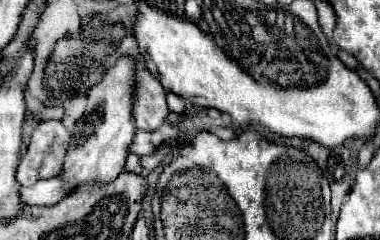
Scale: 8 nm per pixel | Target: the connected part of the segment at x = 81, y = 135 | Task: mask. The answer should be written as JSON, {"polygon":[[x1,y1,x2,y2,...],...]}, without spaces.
{"polygon":[[121,56,117,64,107,70,103,82,89,90,85,114,71,128,71,146,67,150,63,166,63,178,71,190,83,182,113,180,123,172,125,158,137,130,135,116,131,112,135,100,135,64,137,60,133,56]]}

